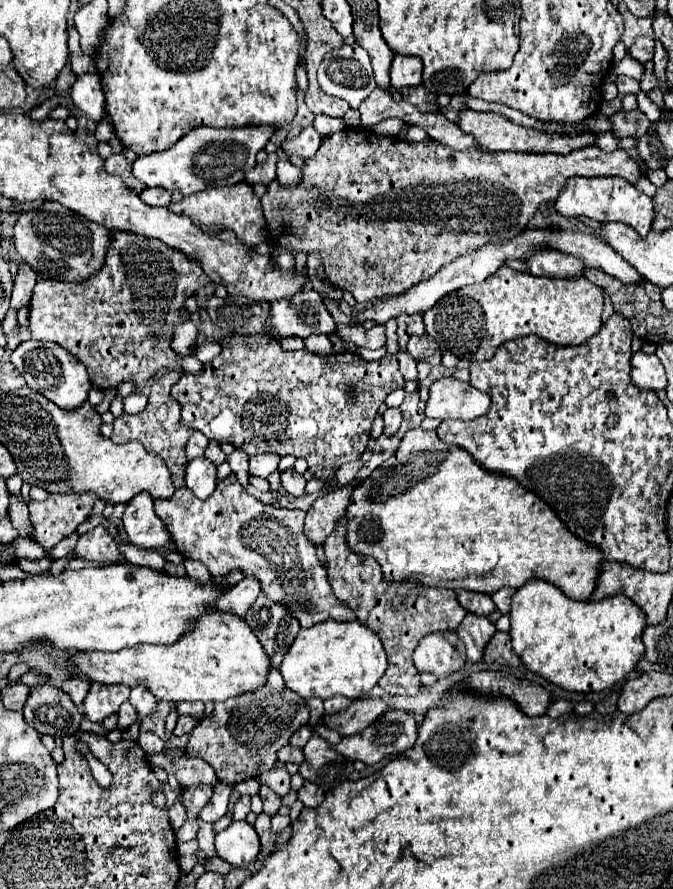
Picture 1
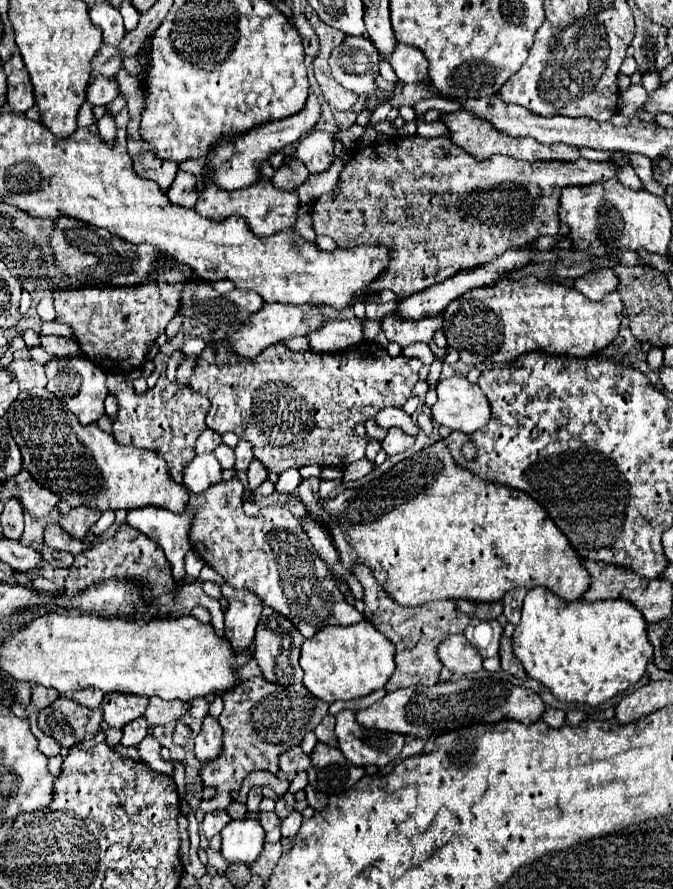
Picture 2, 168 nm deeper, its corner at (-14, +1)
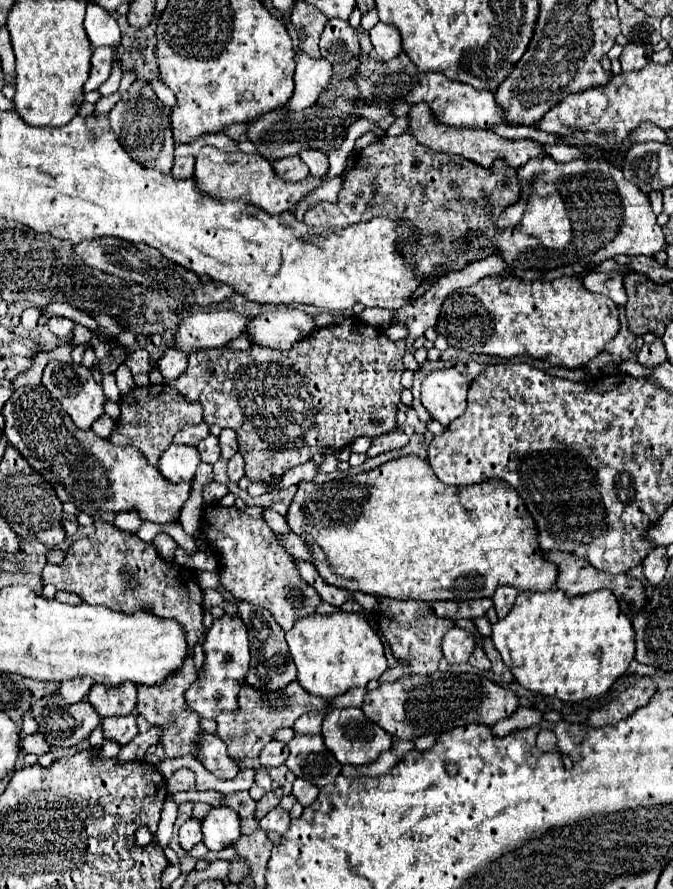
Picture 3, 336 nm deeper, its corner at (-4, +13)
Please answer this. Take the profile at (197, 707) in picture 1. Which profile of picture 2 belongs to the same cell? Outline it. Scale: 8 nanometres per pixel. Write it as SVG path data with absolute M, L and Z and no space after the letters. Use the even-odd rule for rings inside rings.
M207 714L203 718L203 728L195 738L195 754L201 762L217 758L217 754L221 752L221 734L223 732L217 718Z

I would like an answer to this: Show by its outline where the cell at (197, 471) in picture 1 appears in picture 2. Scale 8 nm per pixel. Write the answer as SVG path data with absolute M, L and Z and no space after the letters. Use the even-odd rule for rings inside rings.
M215 454L195 456L191 464L187 464L187 468L183 470L183 484L195 494L205 492L221 480L221 464L219 460L215 460Z

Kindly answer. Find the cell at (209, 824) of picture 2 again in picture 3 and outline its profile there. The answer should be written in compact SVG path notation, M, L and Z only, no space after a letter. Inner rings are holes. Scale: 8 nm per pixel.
M189 818L181 828L179 828L179 844L183 850L191 850L201 842L201 820Z

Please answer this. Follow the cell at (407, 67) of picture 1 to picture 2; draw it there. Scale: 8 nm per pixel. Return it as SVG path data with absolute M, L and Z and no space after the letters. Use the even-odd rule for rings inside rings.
M397 44L391 56L391 66L403 84L421 84L423 80L429 80L427 58L413 46Z

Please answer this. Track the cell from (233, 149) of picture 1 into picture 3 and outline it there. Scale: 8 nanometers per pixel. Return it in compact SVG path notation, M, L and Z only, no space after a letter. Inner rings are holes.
M299 50L295 70L295 92L283 110L301 112L309 108L309 104L315 104L317 96L331 82L331 76L333 76L333 64L329 64L323 58L313 60Z

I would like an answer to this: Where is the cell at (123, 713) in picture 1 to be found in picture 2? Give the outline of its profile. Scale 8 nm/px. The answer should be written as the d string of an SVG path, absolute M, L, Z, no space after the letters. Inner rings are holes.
M141 716L139 720L133 720L131 724L127 724L127 728L123 728L121 744L123 746L137 746L147 734L149 734L149 726L147 726L145 716Z

